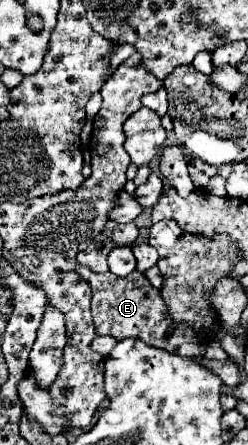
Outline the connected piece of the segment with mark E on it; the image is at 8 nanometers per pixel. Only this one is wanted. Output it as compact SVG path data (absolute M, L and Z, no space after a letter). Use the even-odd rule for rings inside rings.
M77 265L77 271L81 279L89 283L93 293L91 315L97 335L113 335L117 341L123 341L127 337L141 339L151 347L159 347L165 349L167 353L183 357L205 355L205 345L199 339L195 339L191 327L187 327L185 323L175 323L167 315L167 305L163 303L161 293L149 283L149 279L143 273L133 271L127 277L115 277L113 273L95 273L83 265Z

